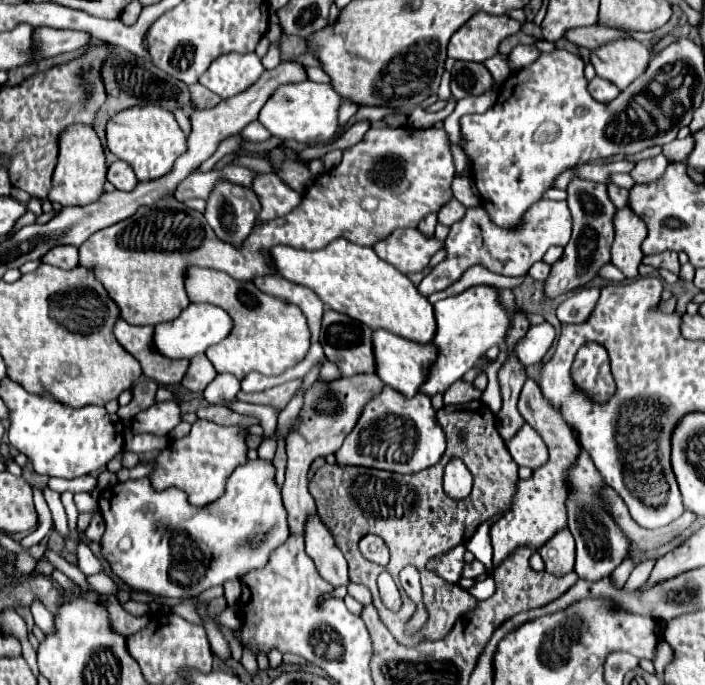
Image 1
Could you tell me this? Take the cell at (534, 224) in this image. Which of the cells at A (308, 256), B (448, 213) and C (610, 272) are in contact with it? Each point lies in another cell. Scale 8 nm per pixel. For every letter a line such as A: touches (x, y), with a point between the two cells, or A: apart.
A: touches (421, 293)
B: touches (459, 219)
C: apart

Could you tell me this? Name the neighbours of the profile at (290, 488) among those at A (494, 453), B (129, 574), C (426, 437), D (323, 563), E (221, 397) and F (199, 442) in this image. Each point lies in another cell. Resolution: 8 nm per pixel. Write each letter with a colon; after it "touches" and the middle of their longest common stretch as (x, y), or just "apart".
A: touches (311, 496)
B: touches (285, 510)
C: touches (357, 419)
D: touches (306, 520)
E: apart
F: apart

